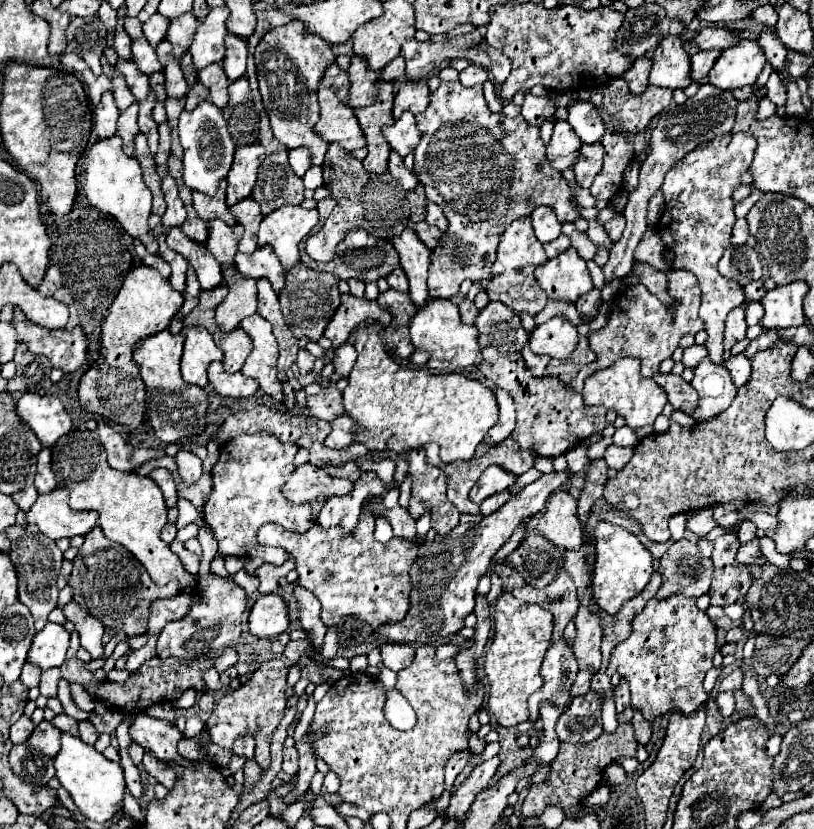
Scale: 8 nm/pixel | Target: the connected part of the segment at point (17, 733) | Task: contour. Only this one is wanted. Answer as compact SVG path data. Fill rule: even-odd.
M20 717L20 721L16 725L12 725L10 729L10 741L16 745L16 743L26 743L26 739L32 735L34 731L34 723L28 719L28 717Z

